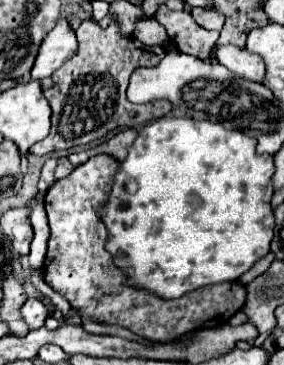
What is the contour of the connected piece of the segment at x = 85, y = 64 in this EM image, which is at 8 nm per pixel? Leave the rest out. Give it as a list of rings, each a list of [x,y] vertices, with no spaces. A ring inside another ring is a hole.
[[[111,16],[107,28],[101,28],[95,20],[83,20],[83,24],[77,28],[77,40],[79,52],[51,76],[53,88],[45,90],[45,98],[49,100],[53,116],[49,136],[31,148],[31,152],[37,156],[55,150],[69,150],[73,146],[87,146],[107,136],[115,128],[125,126],[127,112],[131,110],[139,118],[139,126],[163,118],[171,110],[171,104],[165,100],[133,106],[125,98],[129,74],[133,68],[157,64],[165,56],[163,46],[145,46],[133,36],[123,36],[117,24],[117,16]]]

